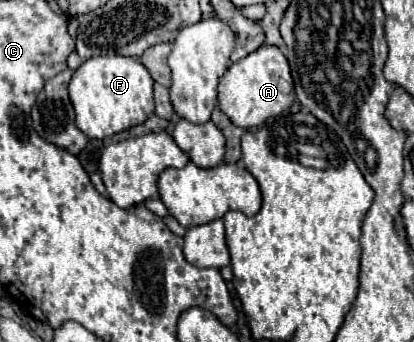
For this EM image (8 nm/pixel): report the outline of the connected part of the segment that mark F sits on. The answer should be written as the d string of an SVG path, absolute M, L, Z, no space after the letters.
M96 56L86 60L70 80L70 100L76 112L76 126L88 138L108 138L116 132L144 124L154 114L154 80L138 58Z

